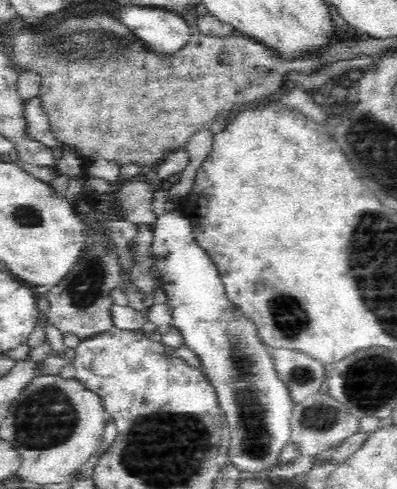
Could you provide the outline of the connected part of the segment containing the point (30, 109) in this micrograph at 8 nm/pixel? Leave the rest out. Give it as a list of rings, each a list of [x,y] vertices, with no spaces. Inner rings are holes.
[[[40,95],[29,97],[24,102],[27,117],[27,136],[35,137],[45,145],[53,146],[59,142],[50,127],[47,111],[43,107]]]

